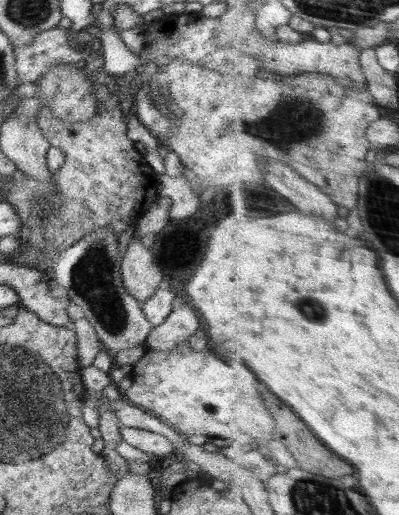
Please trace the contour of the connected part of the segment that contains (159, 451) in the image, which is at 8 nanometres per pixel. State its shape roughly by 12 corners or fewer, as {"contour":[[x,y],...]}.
{"contour":[[122,425],[121,438],[156,458],[173,453],[161,434]]}

